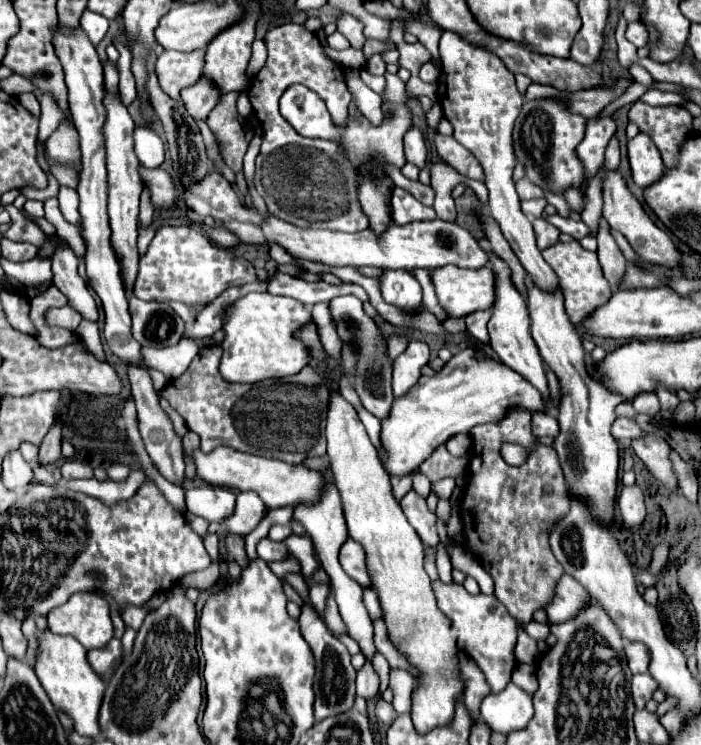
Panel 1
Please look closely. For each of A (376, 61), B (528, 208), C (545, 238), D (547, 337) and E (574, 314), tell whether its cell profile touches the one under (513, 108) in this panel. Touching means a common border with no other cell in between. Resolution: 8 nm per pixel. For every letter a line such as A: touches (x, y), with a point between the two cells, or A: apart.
A: apart
B: touches (522, 211)
C: touches (534, 235)
D: touches (538, 285)
E: touches (550, 266)

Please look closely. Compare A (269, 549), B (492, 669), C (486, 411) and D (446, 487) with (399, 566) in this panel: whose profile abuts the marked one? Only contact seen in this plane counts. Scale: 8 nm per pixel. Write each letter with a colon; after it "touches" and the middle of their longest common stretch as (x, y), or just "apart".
A: apart
B: touches (444, 616)
C: touches (382, 462)
D: apart

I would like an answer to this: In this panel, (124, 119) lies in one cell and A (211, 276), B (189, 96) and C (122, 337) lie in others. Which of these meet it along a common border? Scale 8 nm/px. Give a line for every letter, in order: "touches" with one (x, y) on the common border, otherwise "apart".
A: touches (135, 276)
B: apart
C: touches (106, 194)

